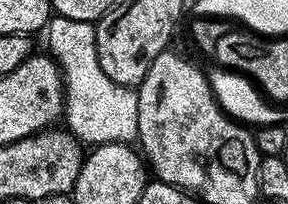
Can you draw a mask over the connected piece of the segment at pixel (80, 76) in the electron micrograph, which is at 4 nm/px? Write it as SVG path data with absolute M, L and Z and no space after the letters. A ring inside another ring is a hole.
M60 16L50 17L47 23L47 35L49 34L48 53L51 55L57 67L61 69L61 80L65 83L65 109L63 122L69 133L74 134L86 147L92 148L111 144L112 142L124 142L133 144L138 141L137 129L139 128L139 100L137 91L131 86L115 84L99 68L99 56L95 36L97 31L94 23L83 20L67 20Z

